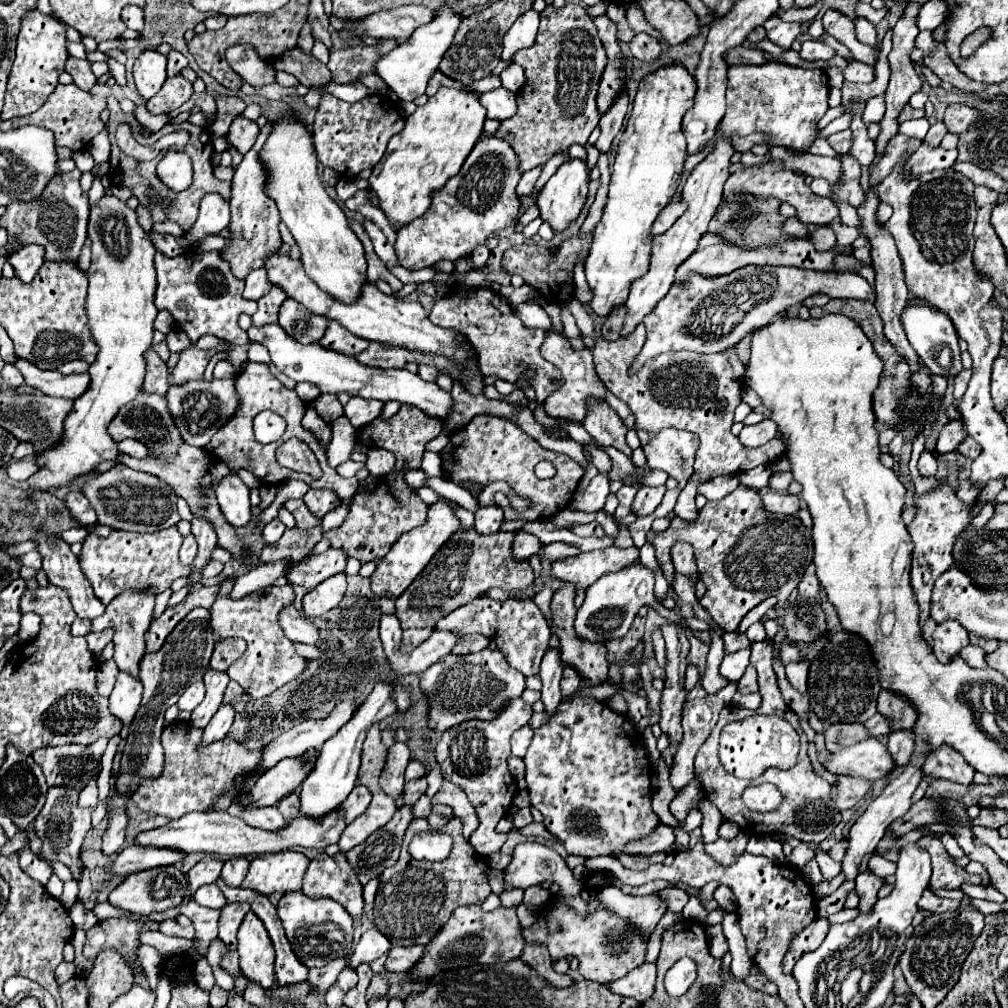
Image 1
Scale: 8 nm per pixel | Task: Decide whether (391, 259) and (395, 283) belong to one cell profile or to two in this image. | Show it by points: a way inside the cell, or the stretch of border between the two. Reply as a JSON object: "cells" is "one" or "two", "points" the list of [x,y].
{"cells":"two","points":[[362,222],[365,232],[369,234],[369,238],[373,242],[375,254],[390,269]]}

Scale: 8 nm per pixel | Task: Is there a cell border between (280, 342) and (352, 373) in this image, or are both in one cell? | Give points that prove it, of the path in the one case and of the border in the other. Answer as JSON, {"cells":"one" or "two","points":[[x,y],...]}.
{"cells":"one","points":[[316,359]]}

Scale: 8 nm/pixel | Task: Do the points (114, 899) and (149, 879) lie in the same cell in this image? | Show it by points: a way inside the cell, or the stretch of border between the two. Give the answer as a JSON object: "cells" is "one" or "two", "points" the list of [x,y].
{"cells":"one","points":[[132,893]]}

